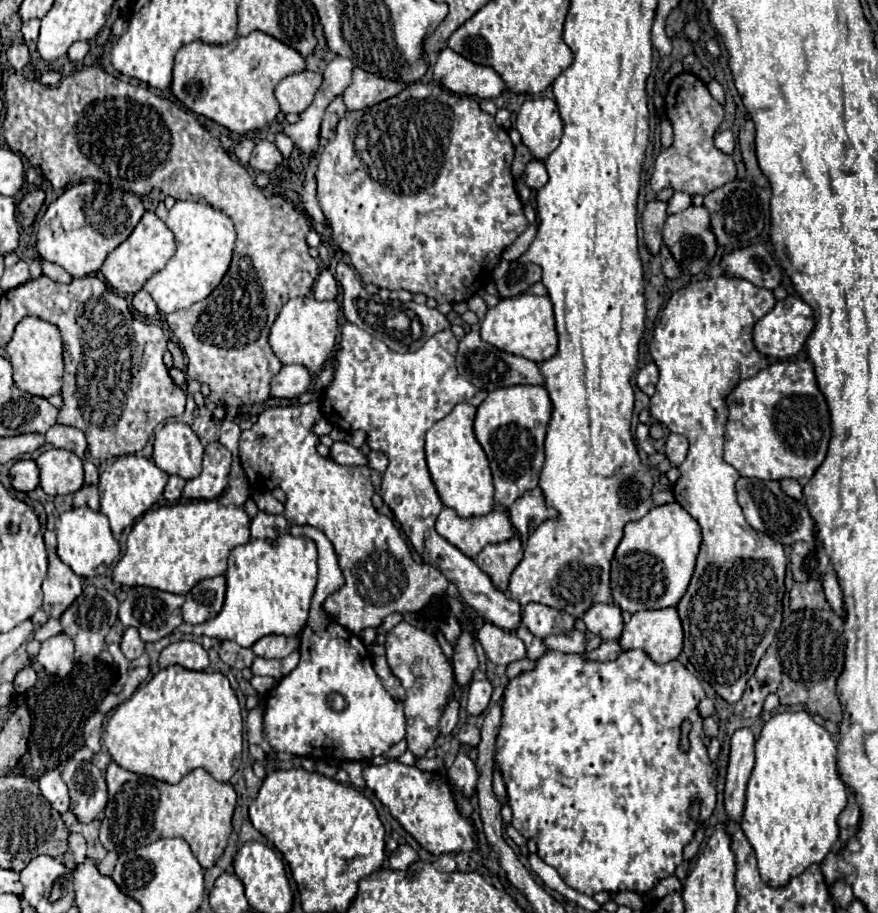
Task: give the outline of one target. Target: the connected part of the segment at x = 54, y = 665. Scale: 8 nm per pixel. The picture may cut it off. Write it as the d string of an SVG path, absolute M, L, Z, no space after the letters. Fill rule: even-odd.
M64 633L54 635L42 641L40 653L36 659L48 673L66 677L74 665L74 643Z

